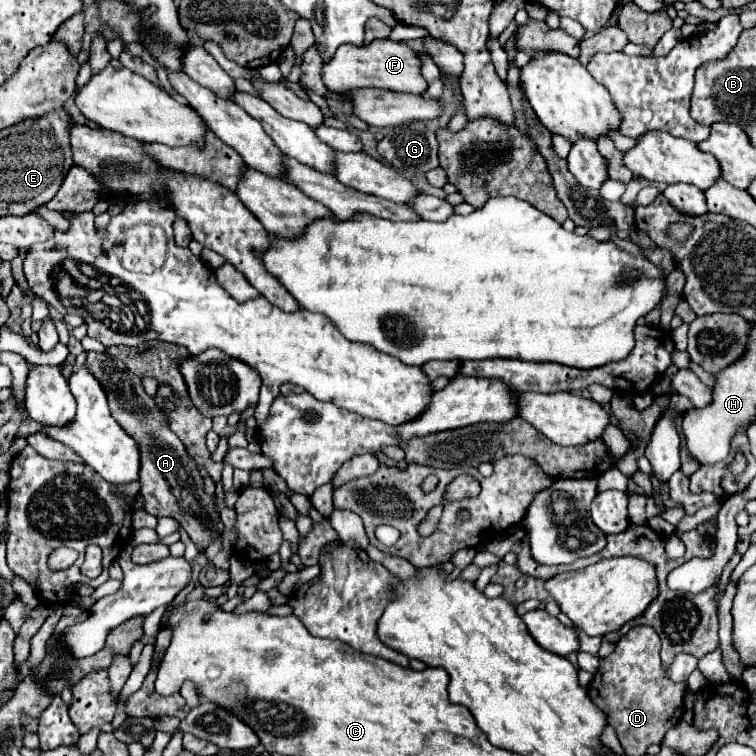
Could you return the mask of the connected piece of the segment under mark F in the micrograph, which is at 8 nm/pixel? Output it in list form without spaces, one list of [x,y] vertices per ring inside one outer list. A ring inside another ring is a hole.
[[[376,39],[362,47],[354,47],[350,43],[338,47],[334,57],[322,65],[322,81],[334,93],[344,93],[358,87],[380,87],[418,95],[428,87],[424,77],[420,75],[420,61],[416,51],[406,43],[392,39]]]

